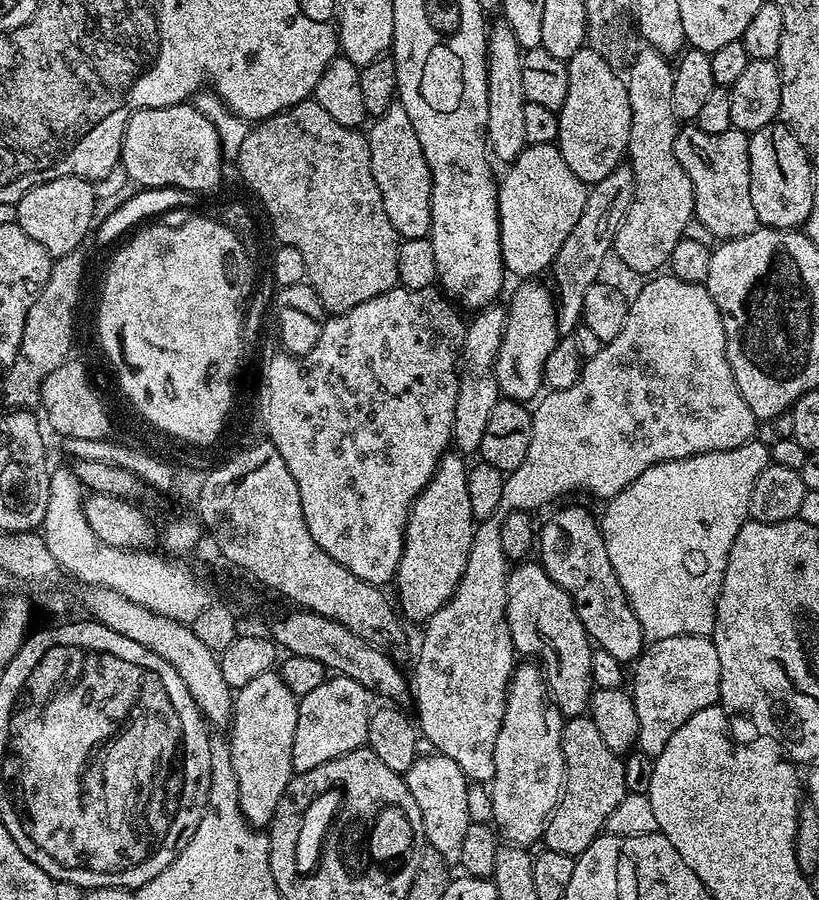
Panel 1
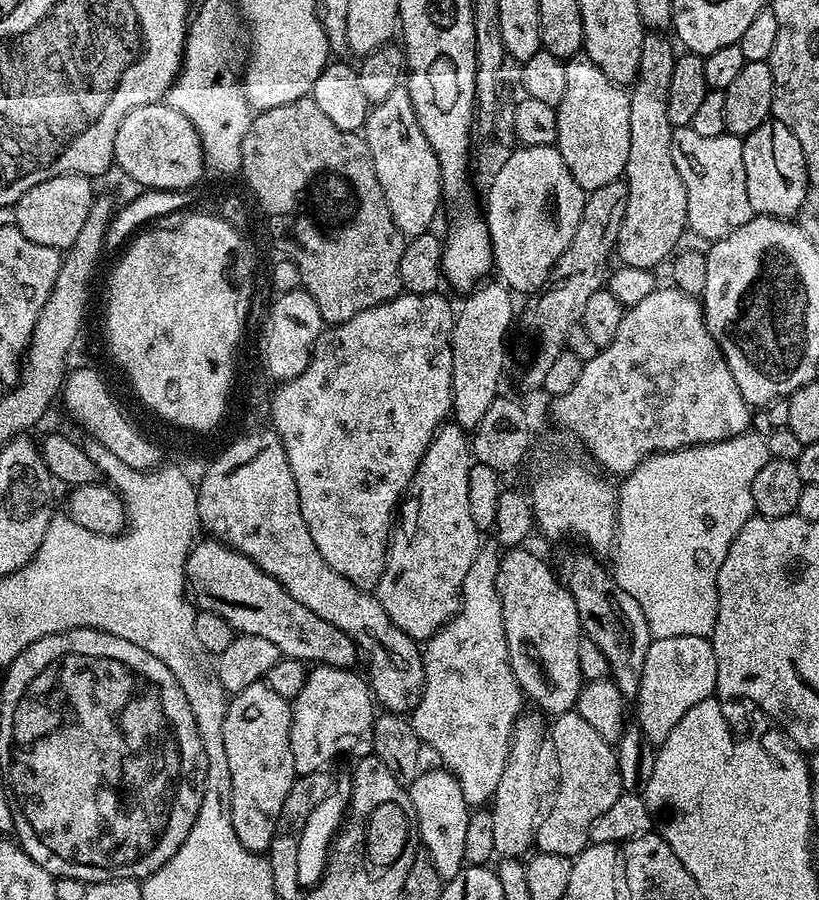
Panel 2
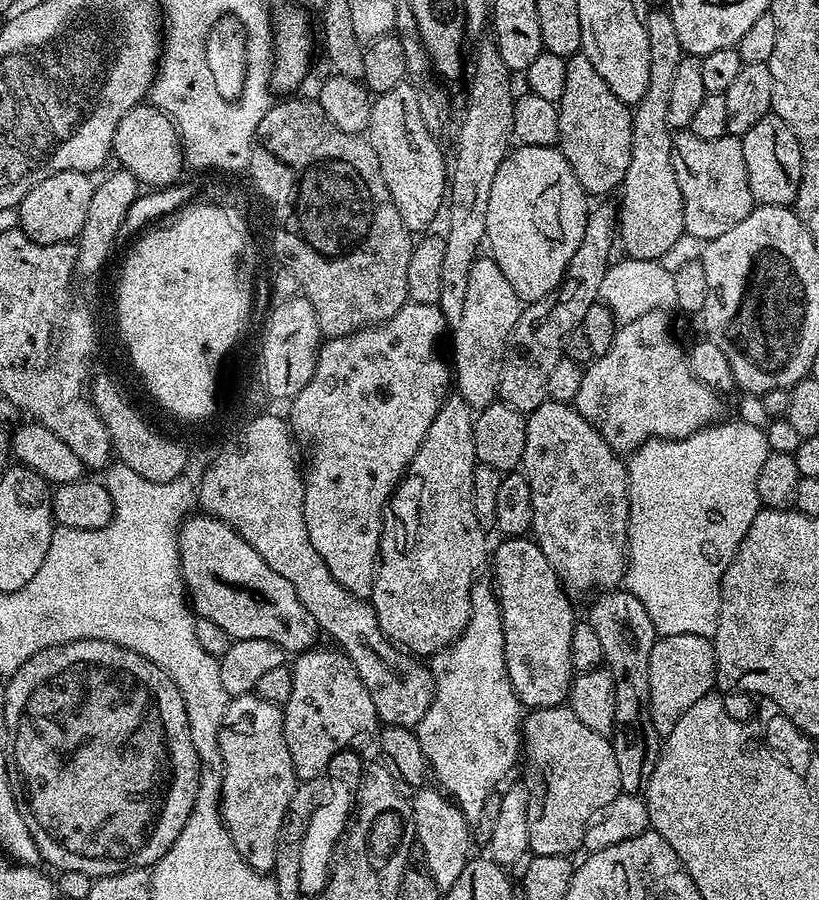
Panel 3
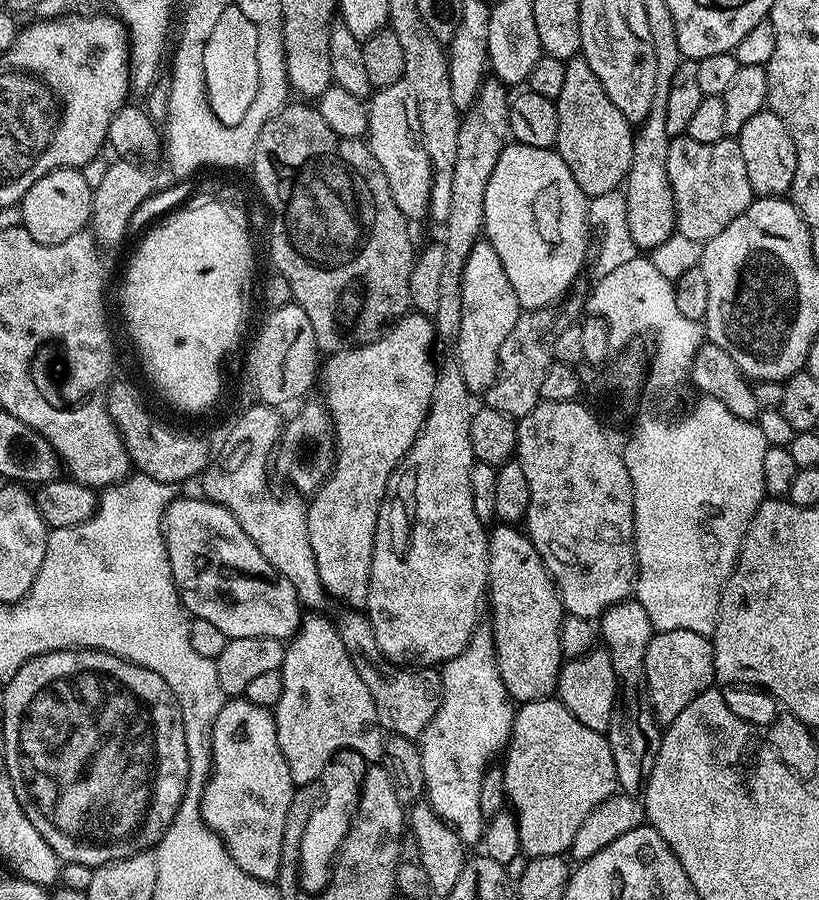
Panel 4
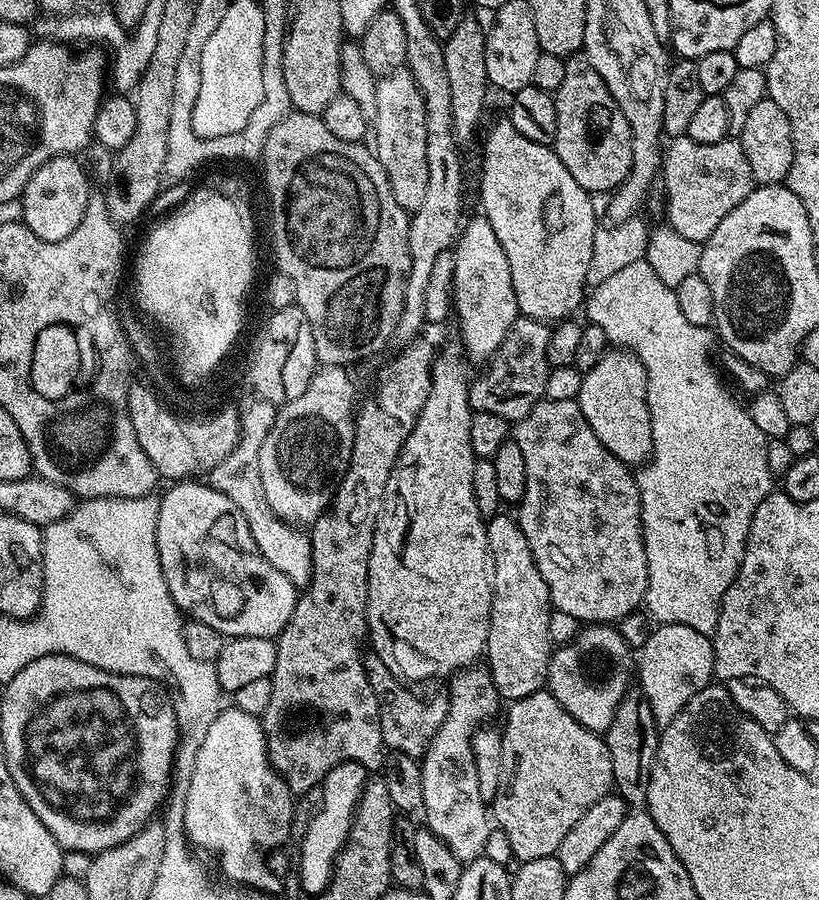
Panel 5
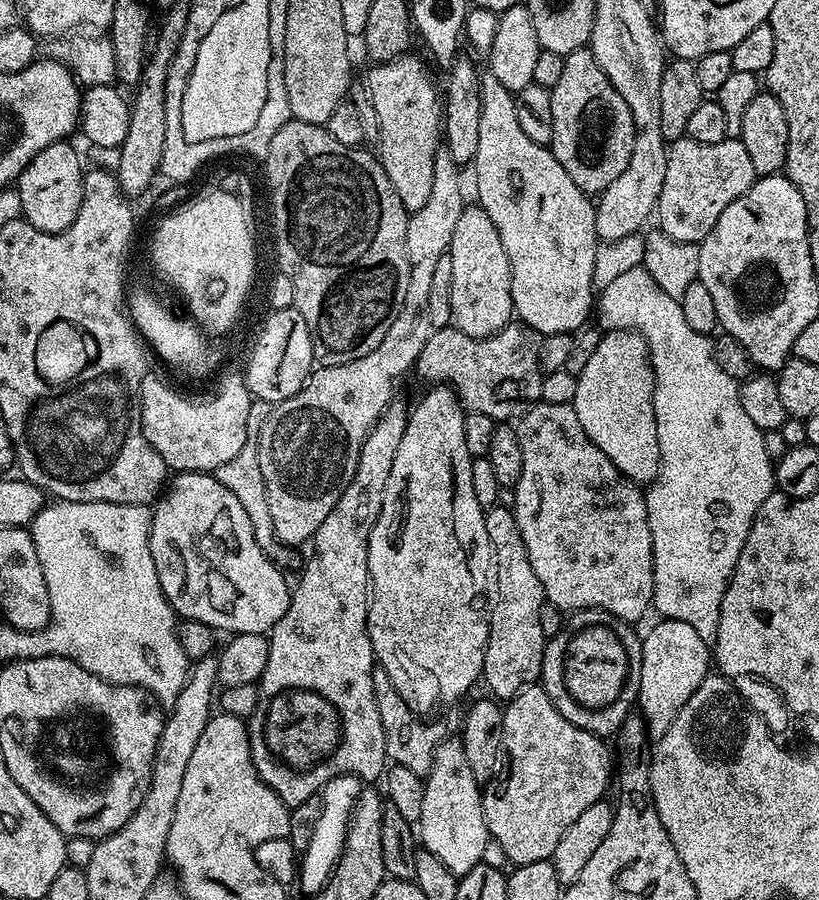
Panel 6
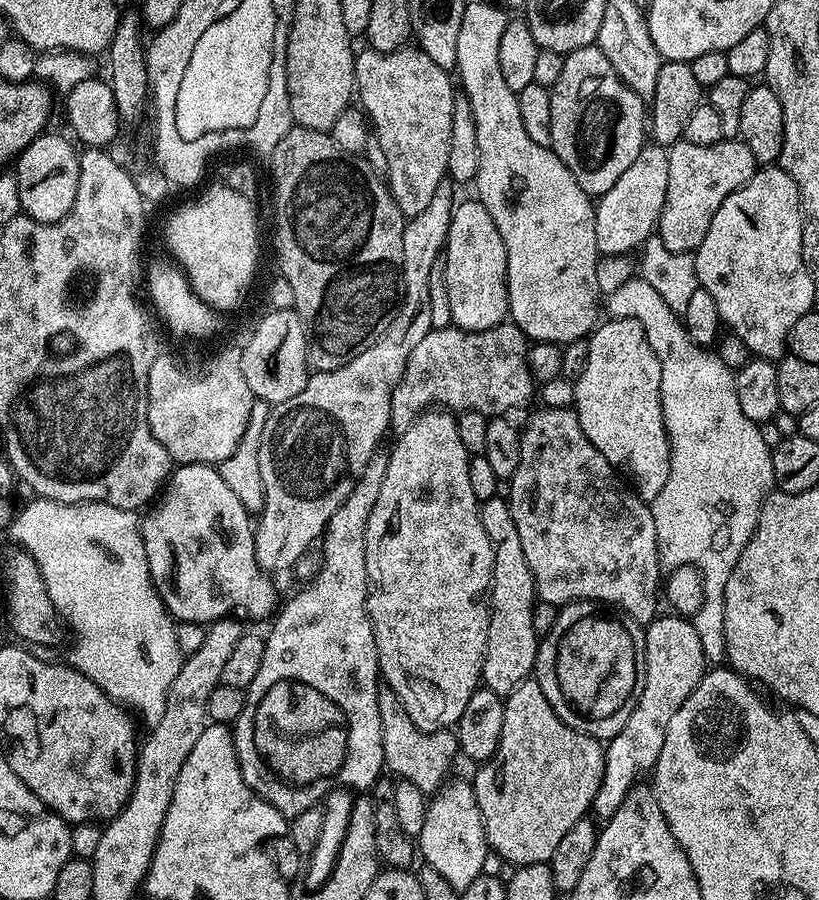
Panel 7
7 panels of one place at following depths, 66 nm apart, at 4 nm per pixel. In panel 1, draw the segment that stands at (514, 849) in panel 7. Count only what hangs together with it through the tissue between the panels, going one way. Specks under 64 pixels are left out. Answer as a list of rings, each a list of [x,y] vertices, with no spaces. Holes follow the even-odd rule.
[[[586,714],[571,717],[564,725],[564,790],[544,828],[542,844],[549,852],[579,856],[605,831],[606,818],[630,790],[623,759],[602,742],[598,726]]]

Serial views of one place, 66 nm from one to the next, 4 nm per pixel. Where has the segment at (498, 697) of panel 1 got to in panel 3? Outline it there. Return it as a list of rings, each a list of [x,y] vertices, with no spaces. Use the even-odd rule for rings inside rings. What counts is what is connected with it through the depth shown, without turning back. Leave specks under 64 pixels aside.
[[[484,578],[477,579],[472,585],[472,593],[470,594],[470,618],[468,624],[464,628],[464,633],[457,640],[449,644],[448,647],[442,649],[431,657],[430,667],[432,669],[432,677],[434,678],[434,686],[436,687],[436,696],[430,702],[430,710],[426,710],[426,714],[422,714],[422,722],[418,722],[414,729],[418,742],[422,746],[422,754],[425,761],[430,765],[431,775],[436,775],[435,783],[442,789],[444,795],[449,796],[454,803],[462,810],[462,814],[470,822],[475,822],[482,814],[482,806],[486,802],[486,798],[490,798],[497,791],[496,787],[500,784],[500,779],[511,770],[516,764],[516,759],[522,756],[522,705],[516,696],[514,686],[508,677],[506,670],[506,646],[504,645],[504,631],[502,630],[502,614],[500,613],[500,601],[496,599],[496,594],[491,583],[488,584]]]

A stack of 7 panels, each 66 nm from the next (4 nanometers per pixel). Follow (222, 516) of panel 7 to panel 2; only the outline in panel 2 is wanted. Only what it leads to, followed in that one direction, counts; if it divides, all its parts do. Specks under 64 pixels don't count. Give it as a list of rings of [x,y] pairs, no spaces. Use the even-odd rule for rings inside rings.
[[[215,538],[204,539],[208,540],[201,539],[193,543],[188,553],[186,580],[191,591],[193,588],[194,591],[200,592],[201,598],[208,603],[205,605],[222,618],[226,618],[226,622],[232,629],[237,633],[258,634],[262,638],[267,638],[268,641],[274,642],[274,646],[278,646],[281,657],[307,662],[312,666],[325,664],[335,668],[355,669],[357,667],[358,649],[350,638],[350,634],[342,634],[338,626],[330,626],[326,618],[318,618],[314,610],[306,610],[302,602],[295,600],[278,581],[270,578],[270,574],[262,571],[250,558],[246,558],[240,552],[235,552],[233,548],[228,547],[227,544],[221,544]]]

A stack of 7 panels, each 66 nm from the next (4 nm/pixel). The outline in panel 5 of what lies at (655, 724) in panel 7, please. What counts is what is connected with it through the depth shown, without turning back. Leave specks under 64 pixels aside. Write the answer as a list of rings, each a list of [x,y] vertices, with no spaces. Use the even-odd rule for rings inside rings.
[[[661,624],[653,627],[648,633],[646,642],[639,645],[638,648],[638,676],[639,672],[638,687],[644,691],[646,702],[650,702],[650,710],[654,714],[656,727],[663,730],[667,724],[674,722],[674,718],[678,718],[678,714],[684,709],[686,702],[690,702],[690,698],[694,698],[694,694],[701,692],[707,684],[713,683],[714,650],[712,641],[709,637],[698,634],[698,630],[694,630],[690,626]]]

